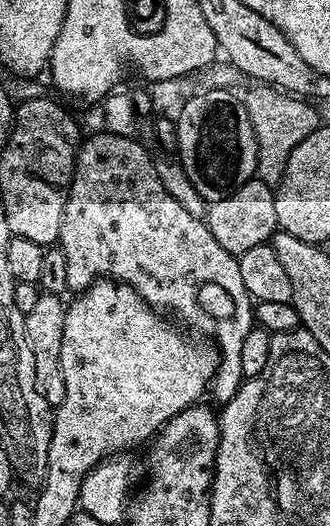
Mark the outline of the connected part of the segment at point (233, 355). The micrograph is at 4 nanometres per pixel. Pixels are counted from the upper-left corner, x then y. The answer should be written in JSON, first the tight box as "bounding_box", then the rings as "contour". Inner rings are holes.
{"bounding_box":[59,132,255,404],"contour":[[[108,132],[100,133],[95,135],[94,138],[86,137],[80,143],[77,152],[77,162],[73,165],[73,179],[69,185],[69,193],[65,195],[65,211],[63,212],[59,248],[67,256],[67,287],[70,291],[80,292],[87,289],[92,282],[98,280],[112,280],[118,284],[127,285],[135,292],[139,292],[141,299],[147,305],[152,306],[154,310],[158,312],[170,310],[171,313],[178,314],[182,318],[180,321],[190,331],[198,330],[199,333],[206,334],[209,338],[214,338],[217,341],[215,346],[219,351],[219,361],[217,363],[217,374],[214,375],[211,383],[211,394],[214,394],[218,398],[218,403],[224,404],[230,402],[245,378],[243,363],[239,357],[243,352],[243,340],[247,340],[247,332],[255,329],[255,302],[254,299],[249,297],[247,288],[243,288],[243,275],[239,273],[239,264],[237,263],[238,255],[227,252],[227,248],[223,248],[219,244],[219,240],[215,240],[215,236],[211,236],[209,227],[205,225],[204,221],[195,216],[191,216],[191,212],[187,212],[187,208],[180,206],[179,200],[175,200],[175,196],[171,196],[171,192],[167,192],[167,188],[163,188],[163,180],[157,171],[155,158],[152,158],[136,142],[138,140],[136,137],[130,136],[124,138],[118,134]]]}

